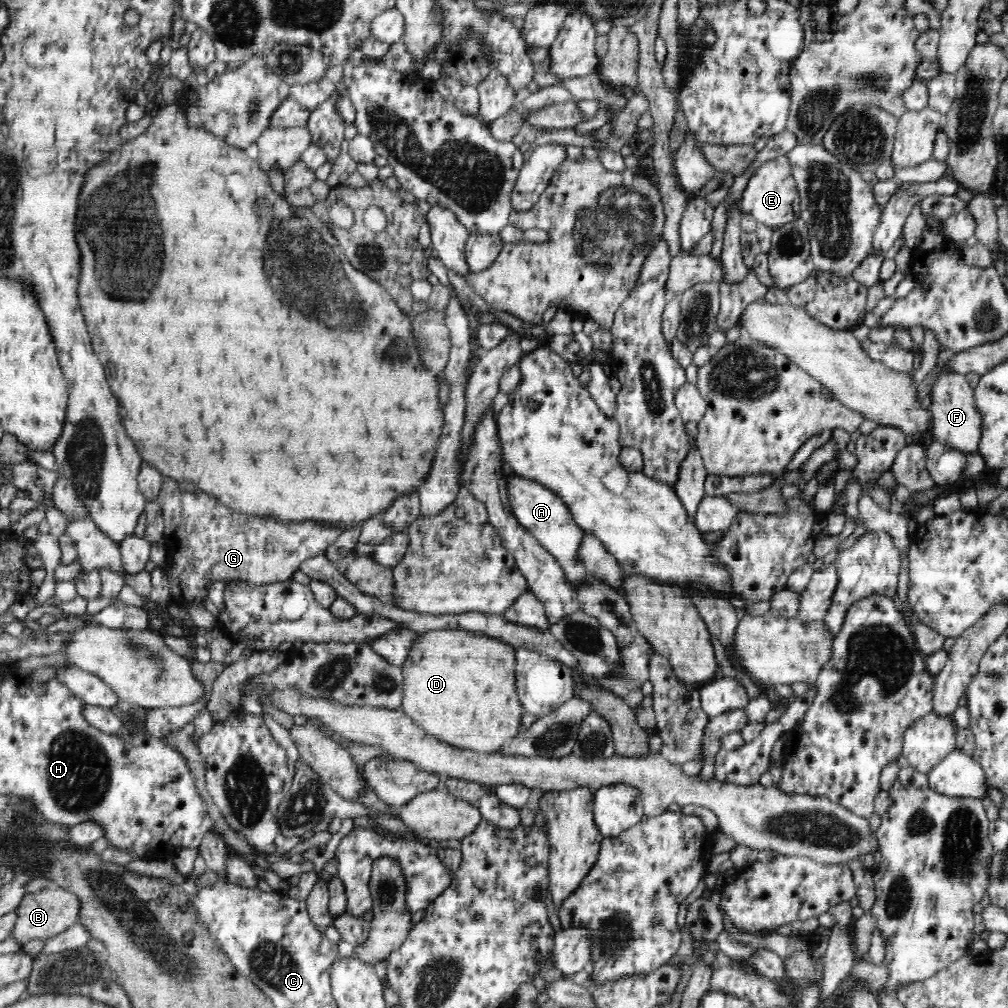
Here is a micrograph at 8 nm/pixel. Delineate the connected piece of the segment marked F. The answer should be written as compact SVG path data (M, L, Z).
M956 372L942 374L933 384L931 398L929 410L931 410L933 420L930 434L934 436L934 440L947 444L966 456L976 453L981 455L981 452L979 452L982 427L981 414L977 410L973 389L966 381L966 377Z

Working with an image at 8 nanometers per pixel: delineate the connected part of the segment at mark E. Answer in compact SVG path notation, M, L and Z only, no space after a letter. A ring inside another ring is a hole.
M789 156L764 162L750 177L740 200L740 210L752 215L757 223L775 228L801 218L799 192L793 176Z

